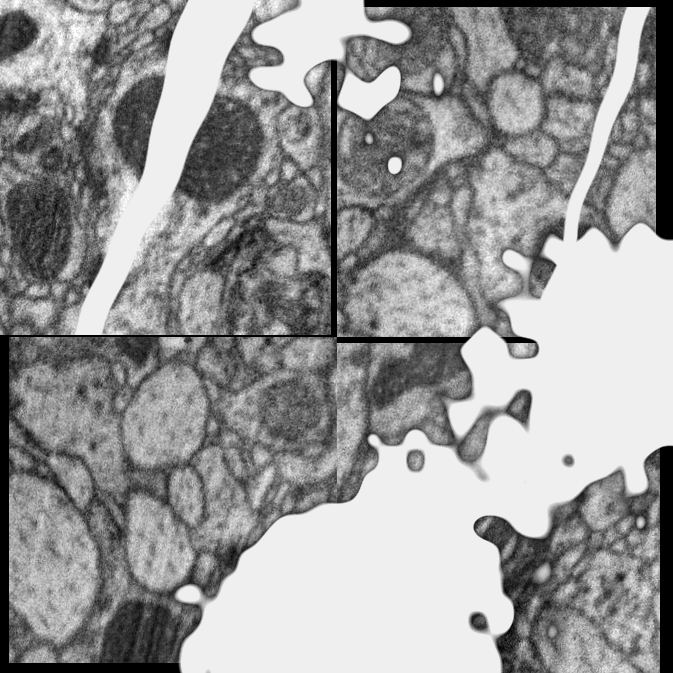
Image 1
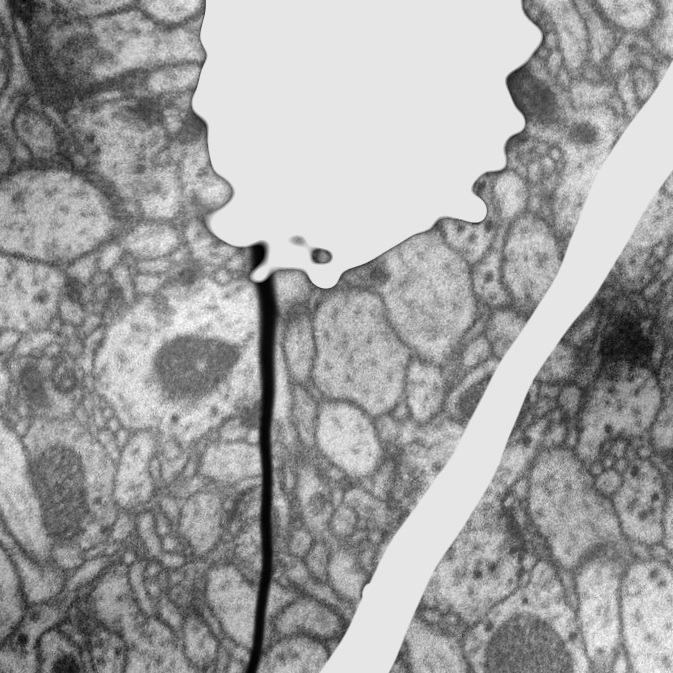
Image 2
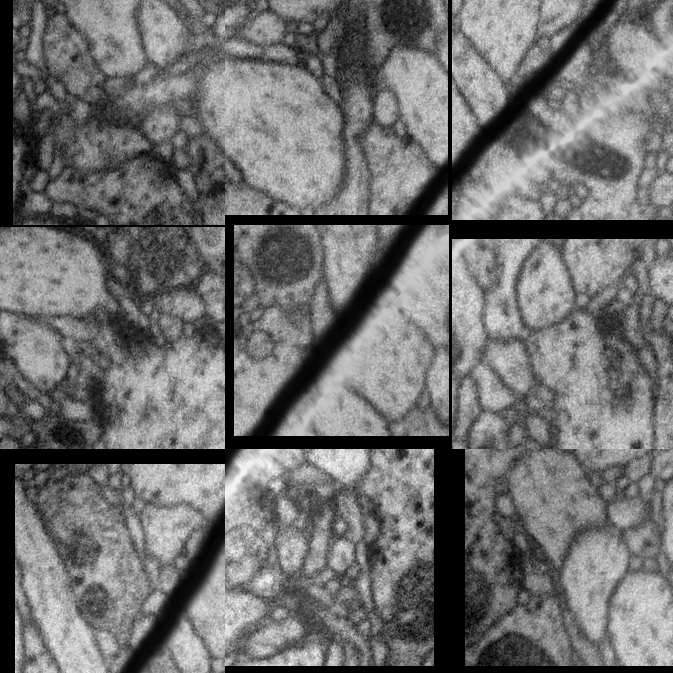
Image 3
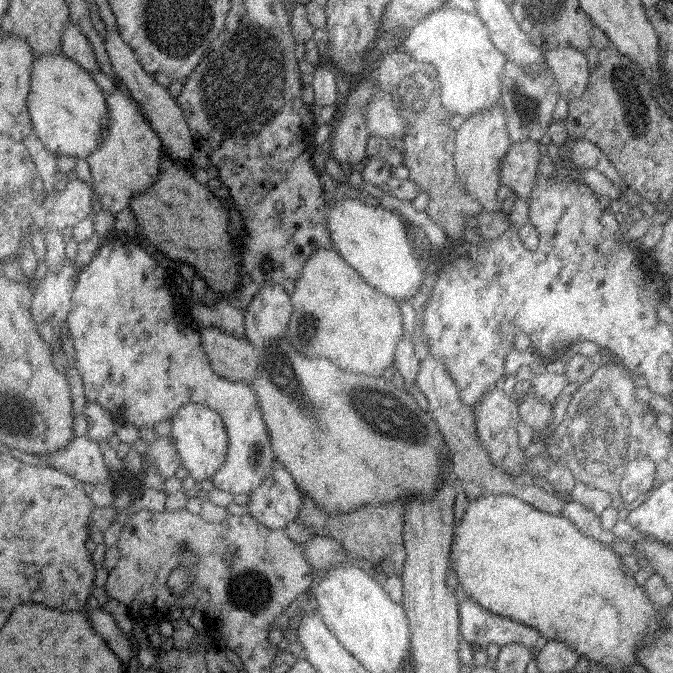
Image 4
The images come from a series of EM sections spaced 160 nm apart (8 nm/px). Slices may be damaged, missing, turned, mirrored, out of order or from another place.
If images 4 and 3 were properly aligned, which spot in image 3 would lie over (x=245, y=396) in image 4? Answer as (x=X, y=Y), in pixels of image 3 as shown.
(x=482, y=307)

